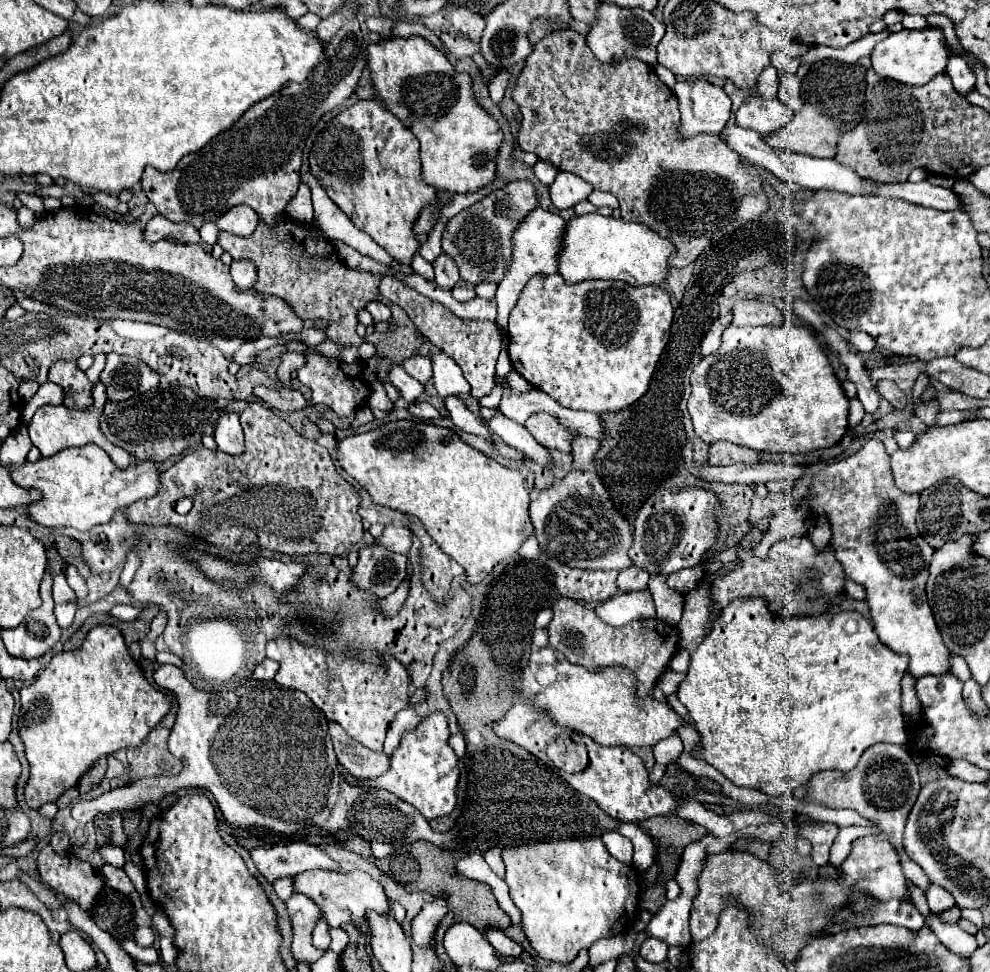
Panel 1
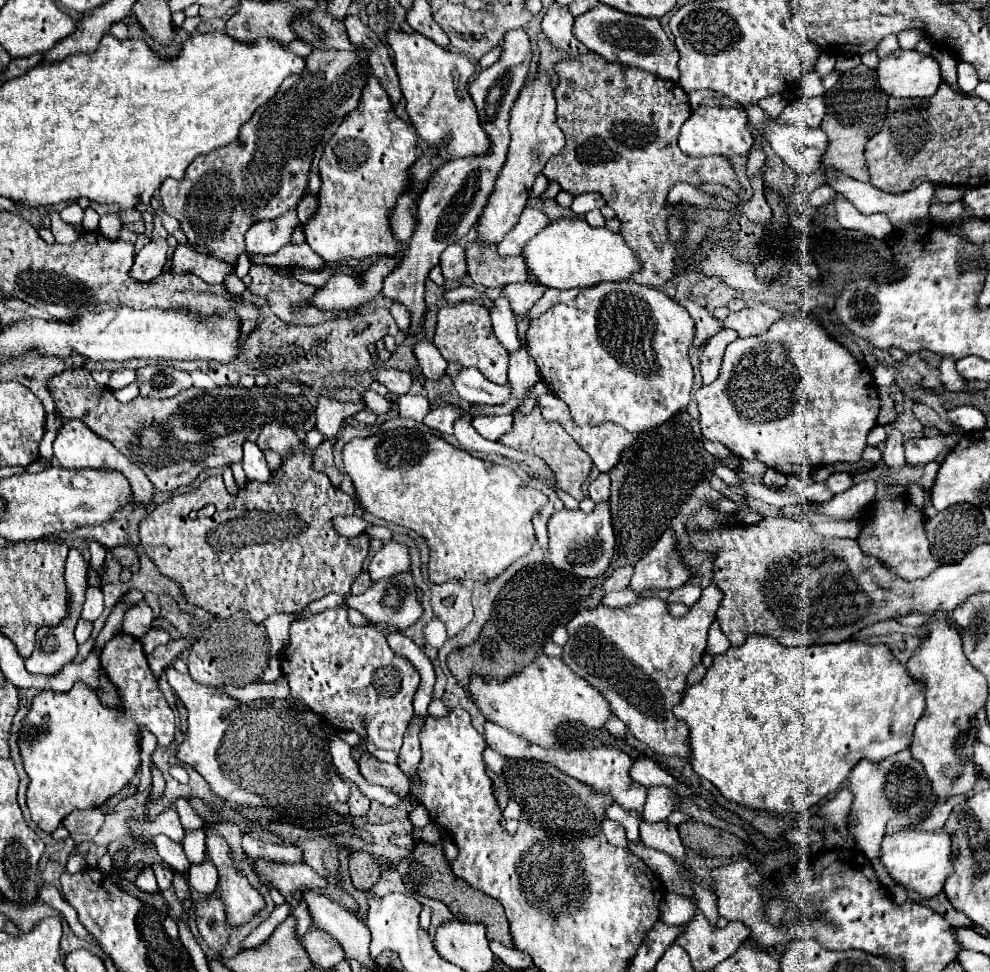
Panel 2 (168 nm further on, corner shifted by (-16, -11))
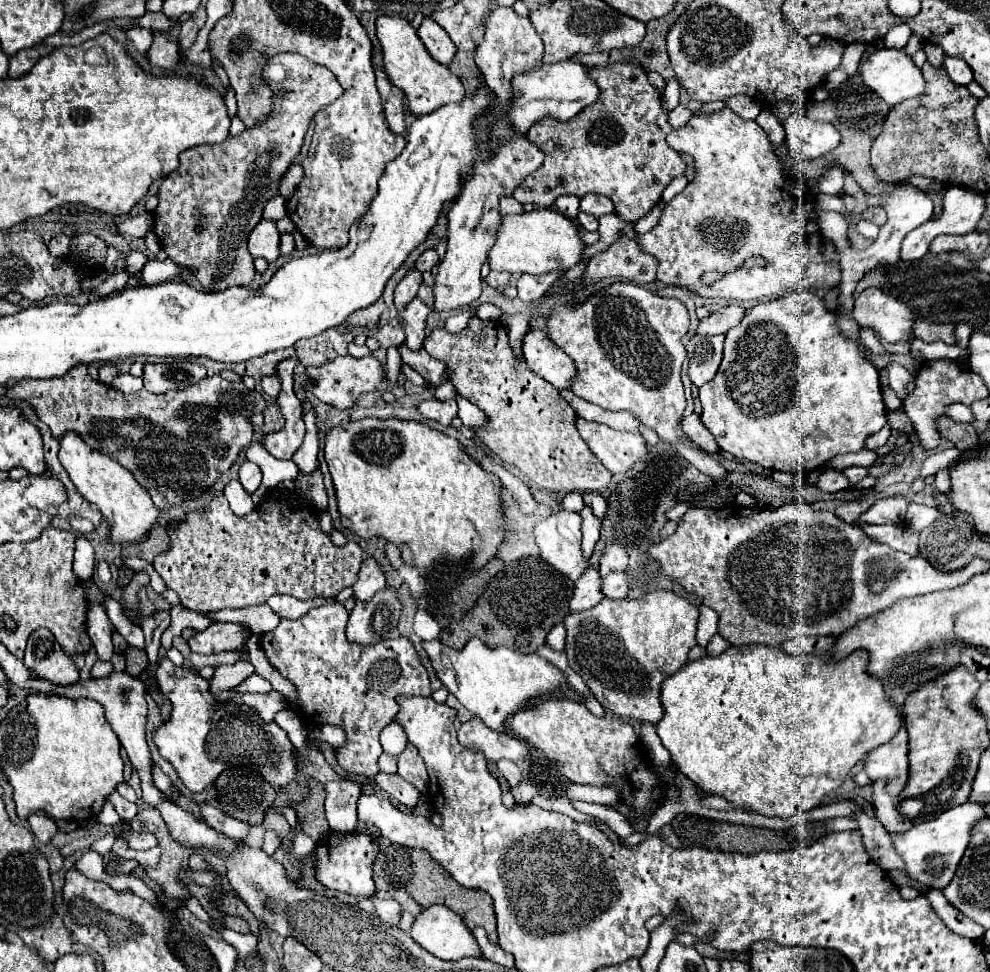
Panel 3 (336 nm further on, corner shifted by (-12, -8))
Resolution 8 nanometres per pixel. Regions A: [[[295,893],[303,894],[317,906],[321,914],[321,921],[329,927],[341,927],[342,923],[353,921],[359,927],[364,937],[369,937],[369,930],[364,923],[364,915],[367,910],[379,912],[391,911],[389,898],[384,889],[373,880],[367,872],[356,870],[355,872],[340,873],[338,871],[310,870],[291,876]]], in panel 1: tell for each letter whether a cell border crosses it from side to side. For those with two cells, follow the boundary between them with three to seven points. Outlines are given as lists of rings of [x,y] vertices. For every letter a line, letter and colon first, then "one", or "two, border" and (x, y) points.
A: one

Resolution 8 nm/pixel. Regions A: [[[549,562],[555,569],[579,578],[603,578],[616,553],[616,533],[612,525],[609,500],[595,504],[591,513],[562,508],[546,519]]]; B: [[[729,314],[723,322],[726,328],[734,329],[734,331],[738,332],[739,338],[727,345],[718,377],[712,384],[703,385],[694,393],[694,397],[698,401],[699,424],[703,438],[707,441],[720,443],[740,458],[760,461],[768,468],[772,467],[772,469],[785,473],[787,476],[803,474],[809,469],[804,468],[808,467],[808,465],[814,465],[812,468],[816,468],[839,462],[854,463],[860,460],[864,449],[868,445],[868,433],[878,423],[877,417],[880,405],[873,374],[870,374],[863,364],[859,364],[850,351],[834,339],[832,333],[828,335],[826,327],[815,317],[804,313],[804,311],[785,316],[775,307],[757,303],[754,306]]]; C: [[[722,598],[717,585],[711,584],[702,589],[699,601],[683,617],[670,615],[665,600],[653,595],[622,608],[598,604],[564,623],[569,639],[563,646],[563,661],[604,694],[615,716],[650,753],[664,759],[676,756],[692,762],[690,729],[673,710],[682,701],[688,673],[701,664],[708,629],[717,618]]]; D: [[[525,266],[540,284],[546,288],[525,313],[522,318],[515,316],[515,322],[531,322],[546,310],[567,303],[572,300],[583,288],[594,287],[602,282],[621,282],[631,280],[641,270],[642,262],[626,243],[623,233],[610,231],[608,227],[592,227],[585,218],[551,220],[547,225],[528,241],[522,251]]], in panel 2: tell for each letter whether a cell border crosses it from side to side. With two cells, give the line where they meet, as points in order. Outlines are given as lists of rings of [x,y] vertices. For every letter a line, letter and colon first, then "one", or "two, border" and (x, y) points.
A: one
B: two, border (785, 316), (776, 321), (766, 332), (756, 336), (739, 338)
C: one
D: two, border (546, 288), (552, 286), (561, 289), (574, 287), (581, 289)

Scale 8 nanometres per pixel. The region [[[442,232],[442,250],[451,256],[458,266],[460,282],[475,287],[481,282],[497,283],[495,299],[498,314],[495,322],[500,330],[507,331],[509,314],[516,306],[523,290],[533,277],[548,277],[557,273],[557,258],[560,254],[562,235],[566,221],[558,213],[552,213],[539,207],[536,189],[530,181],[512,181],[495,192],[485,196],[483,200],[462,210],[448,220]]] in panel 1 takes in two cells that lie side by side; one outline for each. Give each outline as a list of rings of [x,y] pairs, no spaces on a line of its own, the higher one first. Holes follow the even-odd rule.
[[[526,180],[512,181],[448,220],[441,247],[456,261],[462,284],[475,287],[485,281],[500,282],[511,259],[512,233],[533,207],[539,207],[534,185]]]
[[[533,207],[532,210],[528,211],[528,215],[525,215],[520,223],[517,223],[511,237],[512,247],[509,267],[504,272],[500,282],[497,283],[495,294],[498,307],[495,322],[501,331],[507,331],[509,314],[513,306],[516,306],[517,300],[527,287],[528,282],[533,277],[548,277],[557,273],[557,258],[560,254],[564,227],[566,227],[564,218],[560,217],[558,213],[549,212],[542,207]]]

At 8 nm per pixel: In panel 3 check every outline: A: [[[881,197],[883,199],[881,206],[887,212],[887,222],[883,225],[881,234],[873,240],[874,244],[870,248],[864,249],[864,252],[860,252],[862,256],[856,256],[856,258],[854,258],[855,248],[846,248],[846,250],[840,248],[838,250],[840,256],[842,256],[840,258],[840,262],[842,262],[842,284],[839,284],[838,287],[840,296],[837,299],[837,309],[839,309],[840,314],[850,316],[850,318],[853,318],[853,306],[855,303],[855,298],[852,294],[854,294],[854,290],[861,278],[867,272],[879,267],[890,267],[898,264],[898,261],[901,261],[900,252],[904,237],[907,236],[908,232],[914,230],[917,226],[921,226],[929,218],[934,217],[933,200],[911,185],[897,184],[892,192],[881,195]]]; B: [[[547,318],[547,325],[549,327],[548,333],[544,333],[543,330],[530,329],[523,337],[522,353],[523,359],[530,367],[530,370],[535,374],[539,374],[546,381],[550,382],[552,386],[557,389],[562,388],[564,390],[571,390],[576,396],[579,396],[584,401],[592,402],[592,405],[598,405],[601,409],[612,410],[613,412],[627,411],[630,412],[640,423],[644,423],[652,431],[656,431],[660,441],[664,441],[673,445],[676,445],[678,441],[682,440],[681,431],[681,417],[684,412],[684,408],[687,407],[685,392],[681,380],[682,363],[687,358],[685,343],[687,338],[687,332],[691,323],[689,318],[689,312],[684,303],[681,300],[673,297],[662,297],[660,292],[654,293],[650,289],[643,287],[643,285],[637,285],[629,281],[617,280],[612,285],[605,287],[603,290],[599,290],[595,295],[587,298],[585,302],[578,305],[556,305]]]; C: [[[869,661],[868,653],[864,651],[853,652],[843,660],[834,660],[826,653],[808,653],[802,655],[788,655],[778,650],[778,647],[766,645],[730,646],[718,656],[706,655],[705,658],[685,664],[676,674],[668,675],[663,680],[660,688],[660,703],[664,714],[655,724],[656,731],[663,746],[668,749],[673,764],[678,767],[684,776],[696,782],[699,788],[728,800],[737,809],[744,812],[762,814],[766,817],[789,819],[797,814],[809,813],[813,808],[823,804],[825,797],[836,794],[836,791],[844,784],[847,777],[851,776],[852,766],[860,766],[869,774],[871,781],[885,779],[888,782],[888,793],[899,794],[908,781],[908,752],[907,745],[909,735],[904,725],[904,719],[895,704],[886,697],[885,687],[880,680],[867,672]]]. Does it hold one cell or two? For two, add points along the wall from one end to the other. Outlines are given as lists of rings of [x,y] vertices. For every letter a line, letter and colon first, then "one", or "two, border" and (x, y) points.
A: one
B: two, border (547, 334), (572, 359), (575, 365), (576, 373), (570, 382), (571, 389)
C: two, border (903, 724), (888, 741), (875, 747), (861, 764)

